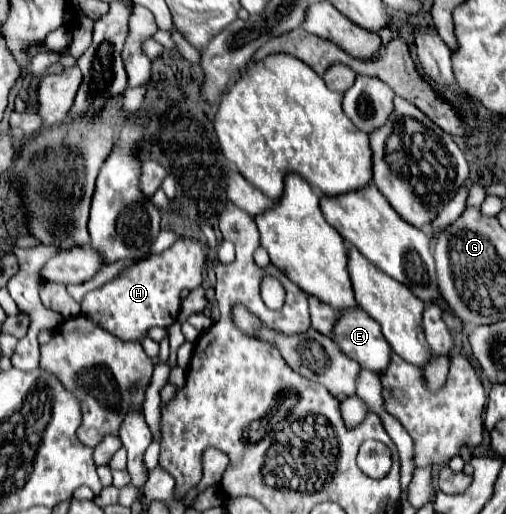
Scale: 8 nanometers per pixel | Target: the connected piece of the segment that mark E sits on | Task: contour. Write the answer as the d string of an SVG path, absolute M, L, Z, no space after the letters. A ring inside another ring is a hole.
M360 307L354 311L338 311L334 323L334 341L340 351L358 361L360 367L382 373L390 361L390 345L384 339L380 325Z

